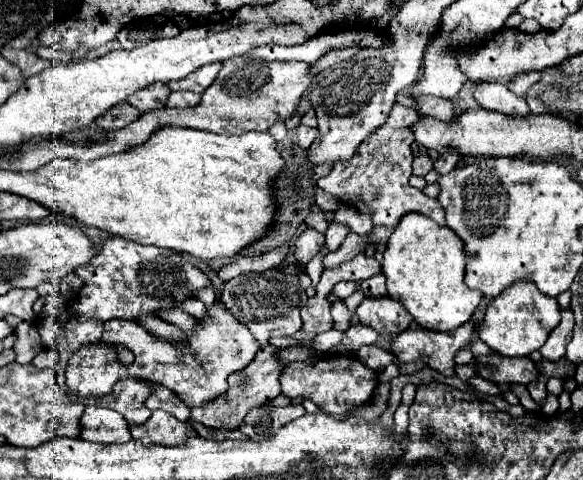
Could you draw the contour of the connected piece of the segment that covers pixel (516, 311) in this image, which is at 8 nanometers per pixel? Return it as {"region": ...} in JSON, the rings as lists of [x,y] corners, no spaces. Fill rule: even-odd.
{"region":[[[519,280],[519,284],[511,284],[507,292],[501,292],[491,300],[487,312],[479,324],[479,338],[503,356],[527,356],[543,346],[551,330],[559,324],[561,310],[557,300],[551,296],[543,296],[535,284],[527,280]]]}

